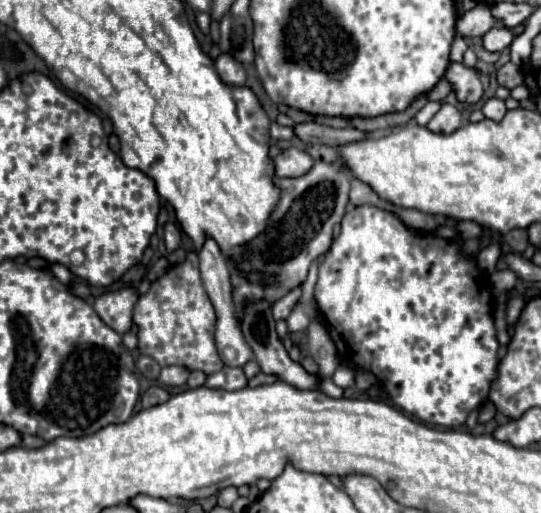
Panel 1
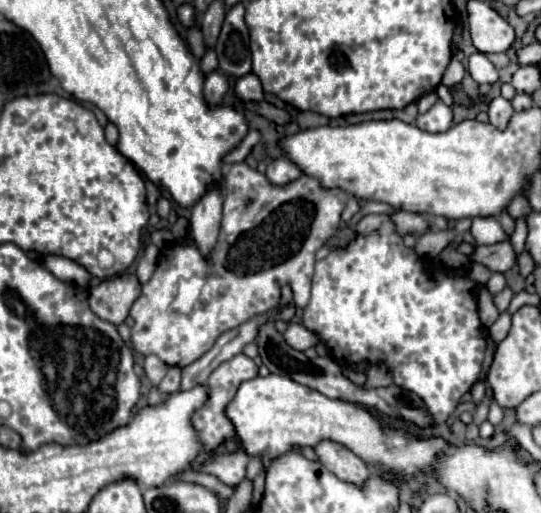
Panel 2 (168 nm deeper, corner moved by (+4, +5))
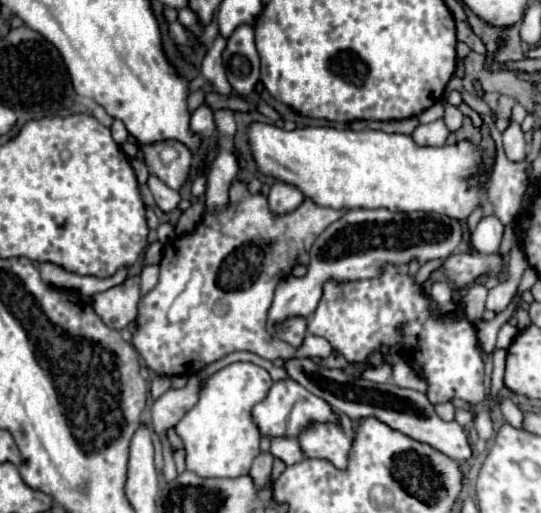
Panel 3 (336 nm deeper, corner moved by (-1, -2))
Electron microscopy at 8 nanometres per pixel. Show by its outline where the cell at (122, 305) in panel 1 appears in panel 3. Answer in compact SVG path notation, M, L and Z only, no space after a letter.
M134 276L128 277L122 285L96 293L92 297L92 305L106 325L112 329L124 329L135 321L140 298L139 277Z

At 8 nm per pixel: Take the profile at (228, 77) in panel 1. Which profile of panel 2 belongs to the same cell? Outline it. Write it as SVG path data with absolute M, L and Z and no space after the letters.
M213 70L213 72L207 74L207 78L205 78L205 98L207 98L209 104L219 104L227 90L229 90L227 74L223 74L219 70Z

